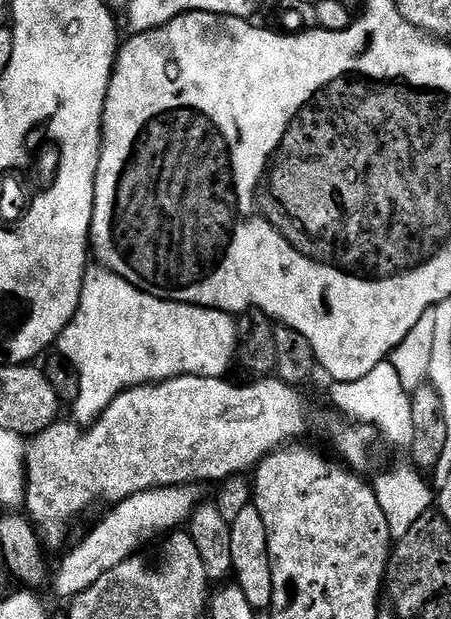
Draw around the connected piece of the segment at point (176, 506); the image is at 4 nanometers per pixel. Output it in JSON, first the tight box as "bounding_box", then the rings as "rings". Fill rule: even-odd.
{"bounding_box":[52,484,200,598],"rings":[[[177,484],[171,488],[150,488],[146,492],[137,492],[136,495],[129,496],[127,500],[117,501],[111,507],[114,509],[95,526],[80,546],[63,558],[58,573],[55,576],[53,573],[52,576],[55,590],[66,596],[65,598],[76,597],[88,590],[88,586],[92,586],[92,582],[96,582],[103,574],[108,574],[108,570],[131,559],[137,553],[134,551],[141,544],[148,543],[153,536],[166,531],[169,533],[185,525],[200,503],[198,490],[189,484]]]}

